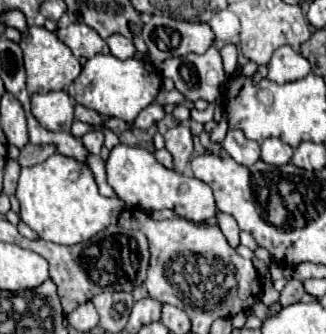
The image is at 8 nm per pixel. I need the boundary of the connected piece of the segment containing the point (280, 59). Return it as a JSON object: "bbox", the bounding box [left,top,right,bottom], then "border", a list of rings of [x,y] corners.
{"bbox":[268,46,310,84],"border":[[[288,46],[278,48],[268,62],[268,80],[276,84],[300,80],[306,74],[310,74],[310,62]]]}

